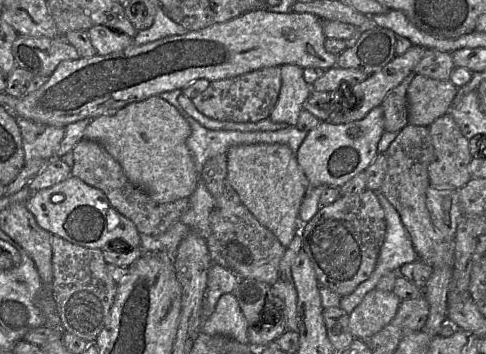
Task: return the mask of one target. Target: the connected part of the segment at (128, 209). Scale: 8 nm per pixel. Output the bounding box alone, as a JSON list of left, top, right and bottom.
[71,137,189,236]

